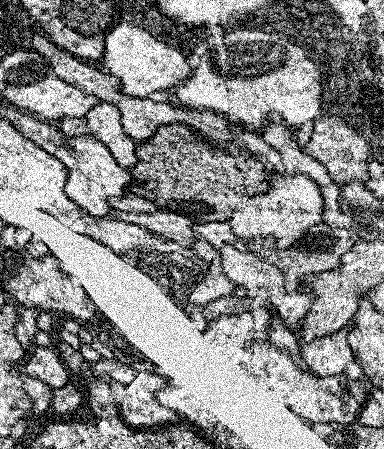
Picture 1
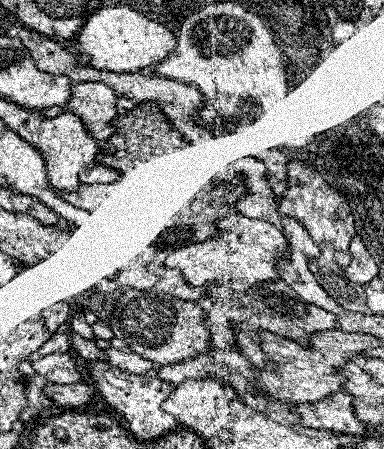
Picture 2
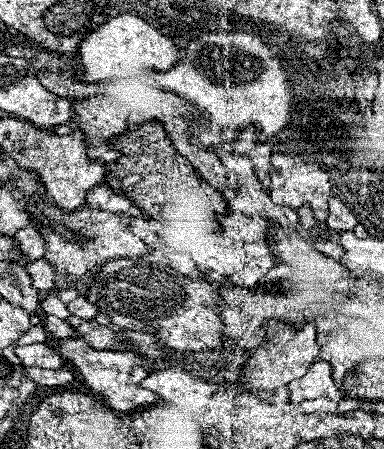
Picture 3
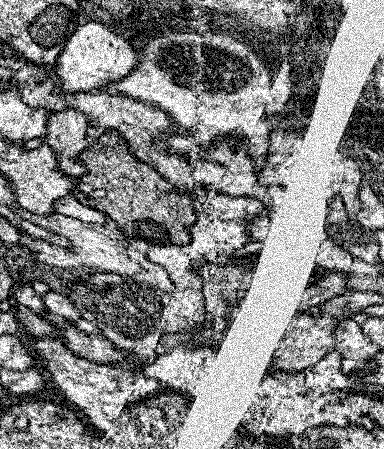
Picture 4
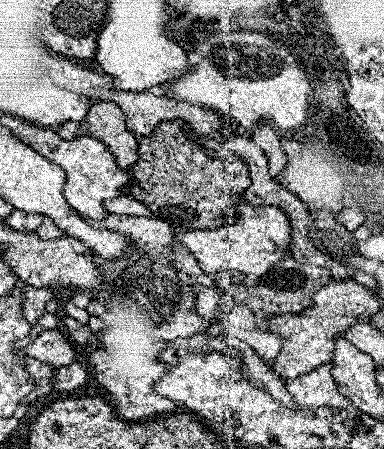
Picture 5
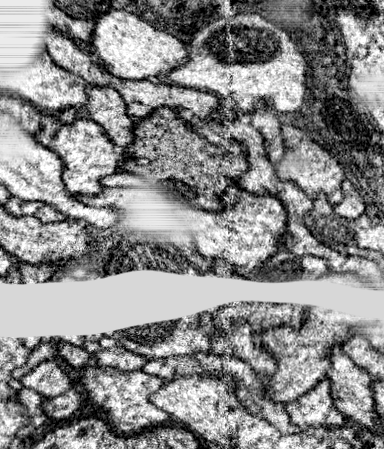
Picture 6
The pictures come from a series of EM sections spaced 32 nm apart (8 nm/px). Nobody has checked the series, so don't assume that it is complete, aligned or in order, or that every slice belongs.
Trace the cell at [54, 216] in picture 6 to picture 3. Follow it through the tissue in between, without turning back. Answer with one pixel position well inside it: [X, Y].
[30, 243]

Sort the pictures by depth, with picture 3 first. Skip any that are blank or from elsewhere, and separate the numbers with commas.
3, 4, 2, 6, 5, 1

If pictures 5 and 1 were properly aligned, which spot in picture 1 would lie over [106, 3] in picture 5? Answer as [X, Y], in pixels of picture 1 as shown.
[110, 7]

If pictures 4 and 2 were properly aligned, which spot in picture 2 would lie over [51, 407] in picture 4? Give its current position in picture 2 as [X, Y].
[93, 419]

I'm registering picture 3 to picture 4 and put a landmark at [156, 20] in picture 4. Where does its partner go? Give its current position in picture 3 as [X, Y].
[198, 21]

